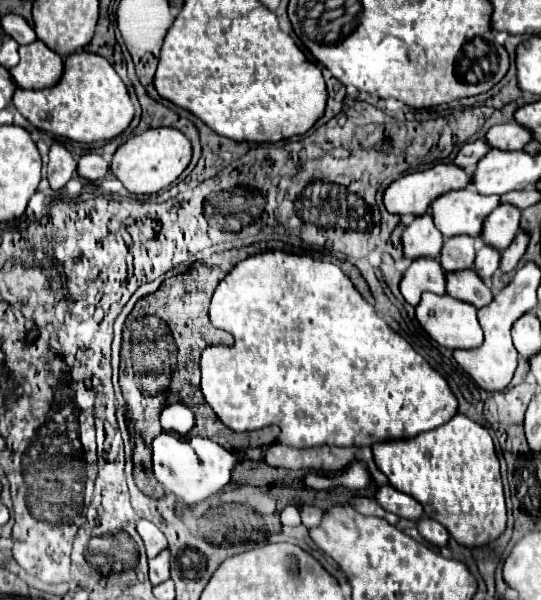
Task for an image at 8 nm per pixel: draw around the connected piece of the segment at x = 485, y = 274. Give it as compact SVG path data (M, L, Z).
M483 246L477 250L477 258L475 258L475 272L479 274L479 278L485 284L491 284L491 276L493 272L499 268L499 252L493 250L491 246Z

